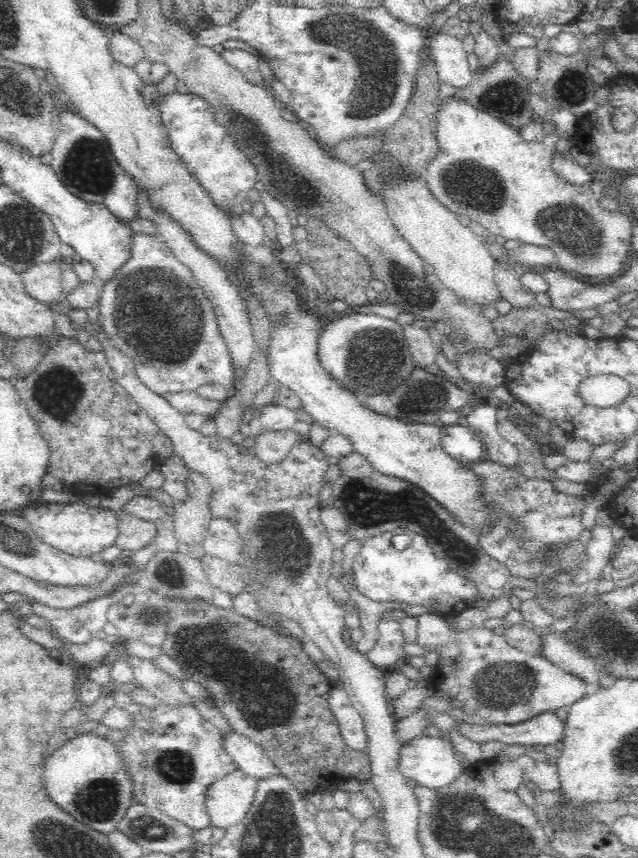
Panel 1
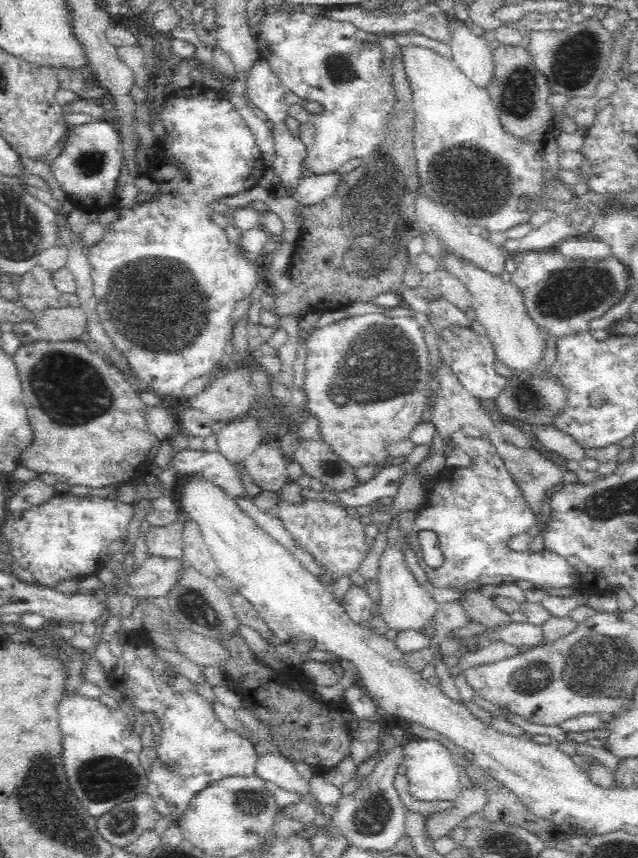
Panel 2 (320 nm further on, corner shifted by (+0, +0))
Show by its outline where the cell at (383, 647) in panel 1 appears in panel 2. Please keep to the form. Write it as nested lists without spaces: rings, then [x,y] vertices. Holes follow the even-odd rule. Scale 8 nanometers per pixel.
[[[397,546],[387,549],[379,558],[379,571],[376,579],[380,589],[380,603],[377,610],[380,618],[386,623],[386,628],[391,632],[393,630],[395,632],[418,631],[437,612],[439,604],[416,582]]]

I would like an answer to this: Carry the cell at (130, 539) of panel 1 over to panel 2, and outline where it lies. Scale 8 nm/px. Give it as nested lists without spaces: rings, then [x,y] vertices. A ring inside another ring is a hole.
[[[181,517],[166,526],[150,525],[146,532],[148,555],[180,559],[184,553]]]

